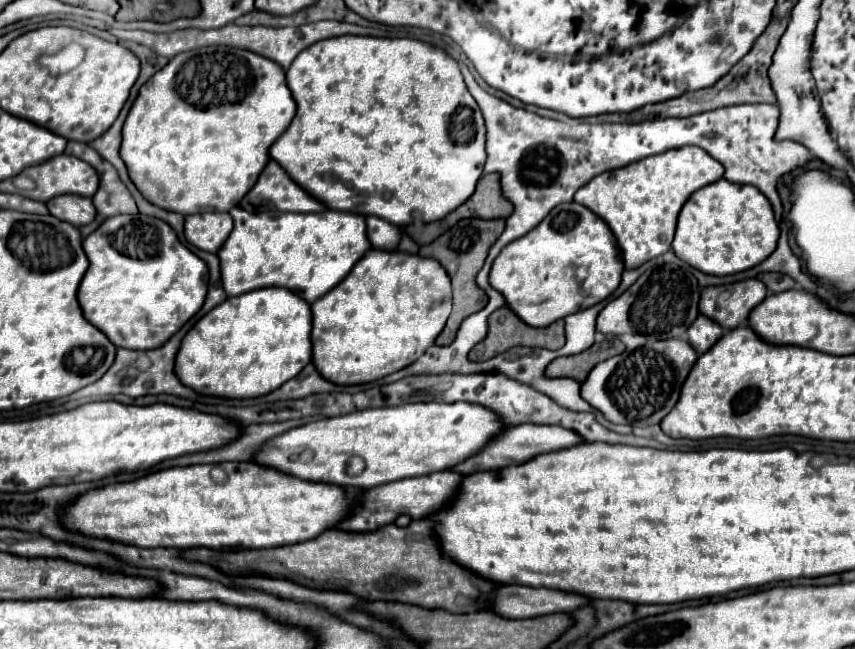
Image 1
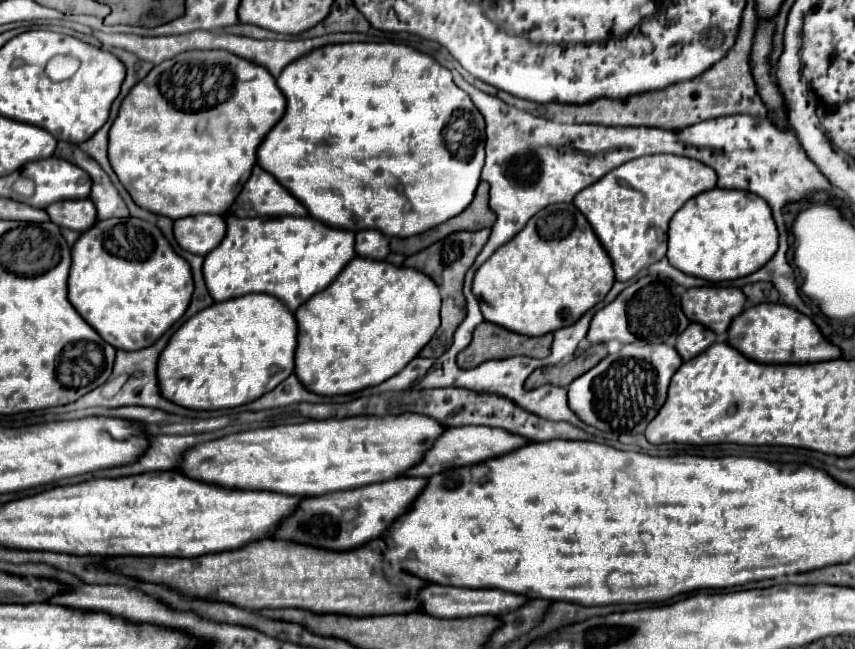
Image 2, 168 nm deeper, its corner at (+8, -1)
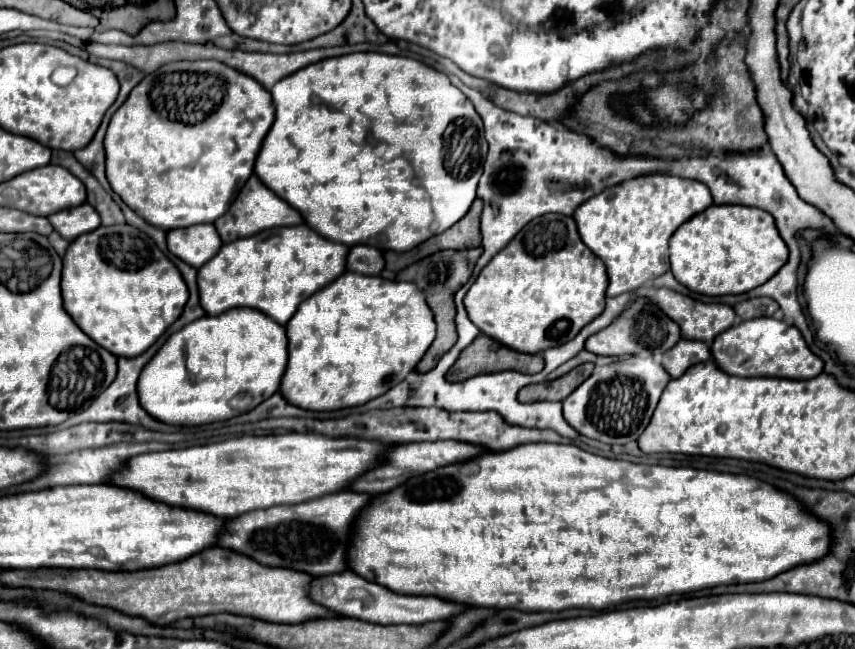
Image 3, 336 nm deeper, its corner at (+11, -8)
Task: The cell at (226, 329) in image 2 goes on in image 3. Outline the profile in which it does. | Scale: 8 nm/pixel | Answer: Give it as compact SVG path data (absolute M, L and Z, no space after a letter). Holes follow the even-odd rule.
M233 308L219 316L203 316L171 334L143 368L137 394L151 418L175 426L199 426L259 406L277 392L285 366L285 326L257 310Z

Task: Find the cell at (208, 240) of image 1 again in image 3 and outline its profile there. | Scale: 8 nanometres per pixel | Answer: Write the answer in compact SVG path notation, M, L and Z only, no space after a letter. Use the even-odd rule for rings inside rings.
M197 224L185 230L167 232L167 248L193 268L201 268L221 248L221 238L213 224Z

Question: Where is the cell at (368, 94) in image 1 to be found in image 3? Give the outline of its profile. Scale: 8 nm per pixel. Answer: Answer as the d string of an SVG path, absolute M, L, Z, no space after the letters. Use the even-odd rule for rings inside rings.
M353 52L297 70L297 74L277 82L271 96L275 122L263 140L255 174L281 200L299 210L305 222L321 236L345 246L367 244L377 250L405 252L451 228L473 204L487 142L479 114L469 98L449 82L447 74L405 56ZM375 156L399 160L377 160L375 174ZM393 162L401 162L403 168L389 166Z

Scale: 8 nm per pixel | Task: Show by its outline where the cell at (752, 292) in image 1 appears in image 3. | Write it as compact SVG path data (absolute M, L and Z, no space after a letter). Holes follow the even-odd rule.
M653 286L637 288L633 294L633 300L637 300L637 298L647 298L655 306L659 306L659 310L663 314L667 314L673 322L679 324L681 338L685 338L685 340L701 340L705 344L711 344L717 334L725 332L735 322L735 312L731 306L727 306L727 304L705 304L705 302L693 300L689 296L683 296L679 292L673 292L669 288L653 288Z

